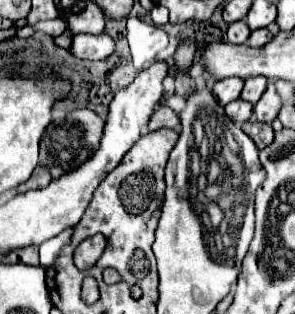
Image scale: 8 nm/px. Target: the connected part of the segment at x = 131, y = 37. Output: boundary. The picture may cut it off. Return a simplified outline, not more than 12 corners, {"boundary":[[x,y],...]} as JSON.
{"boundary":[[127,20],[133,66],[141,71],[167,48],[163,28]]}

